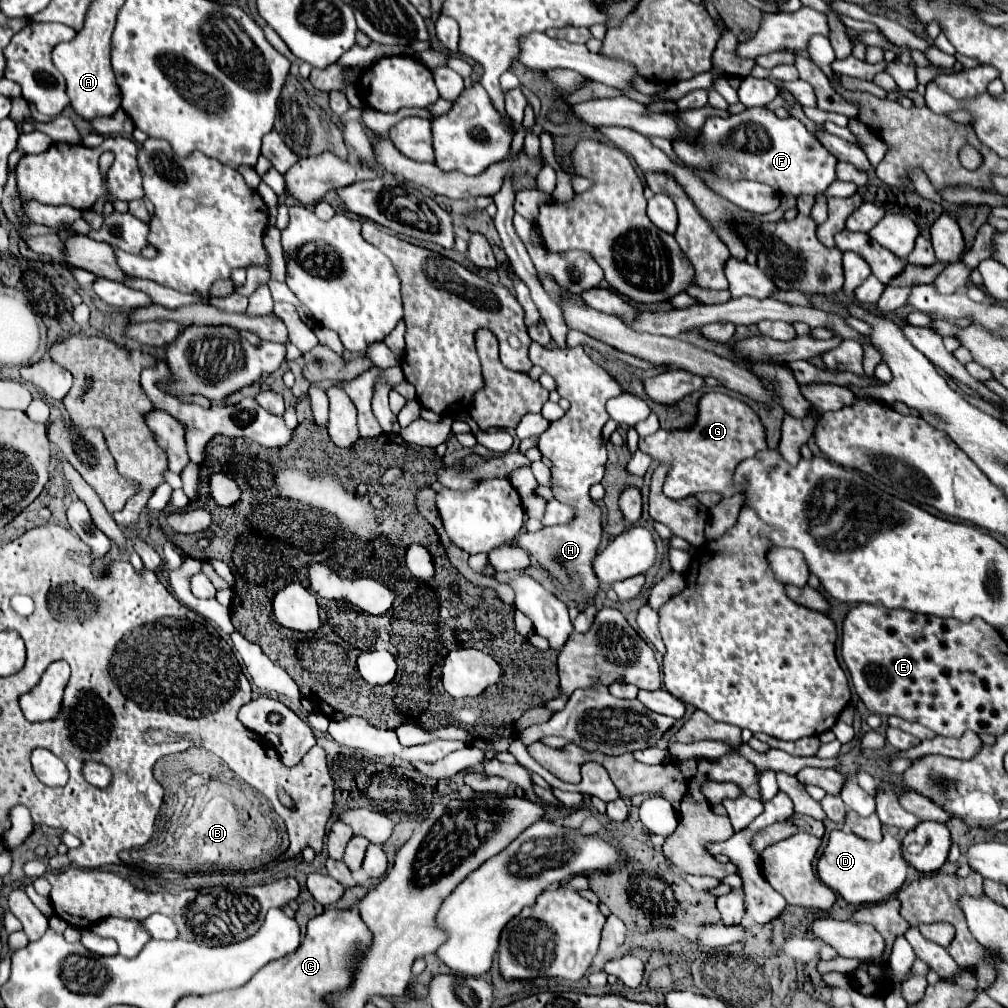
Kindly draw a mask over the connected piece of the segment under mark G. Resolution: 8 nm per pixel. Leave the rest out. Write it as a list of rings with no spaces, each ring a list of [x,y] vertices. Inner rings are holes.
[[[706,393],[698,401],[698,413],[688,429],[660,429],[650,437],[640,437],[638,449],[668,467],[664,481],[664,493],[670,499],[684,499],[696,495],[698,491],[718,491],[730,497],[744,491],[746,485],[736,485],[734,473],[738,463],[748,457],[756,457],[766,445],[766,427],[762,425],[758,413],[740,399],[724,393]]]

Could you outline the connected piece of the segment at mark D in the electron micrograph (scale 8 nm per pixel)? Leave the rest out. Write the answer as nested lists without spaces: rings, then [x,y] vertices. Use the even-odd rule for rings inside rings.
[[[884,827],[884,839],[880,843],[870,843],[854,837],[854,833],[844,833],[838,829],[832,831],[828,845],[816,865],[818,877],[850,905],[870,905],[886,901],[890,895],[900,891],[908,873],[906,861],[900,853],[900,841],[896,839],[898,833],[900,829]]]

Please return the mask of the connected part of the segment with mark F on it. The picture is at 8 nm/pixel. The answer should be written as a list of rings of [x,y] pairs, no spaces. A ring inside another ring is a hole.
[[[752,107],[728,119],[710,117],[694,143],[674,143],[676,155],[698,169],[712,171],[726,179],[752,179],[774,187],[778,193],[792,195],[818,195],[836,181],[838,159],[794,117],[778,119],[764,107]],[[742,129],[746,147],[736,147],[732,141],[734,131]]]

